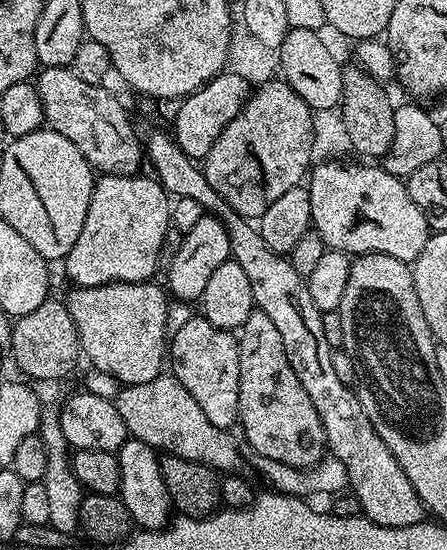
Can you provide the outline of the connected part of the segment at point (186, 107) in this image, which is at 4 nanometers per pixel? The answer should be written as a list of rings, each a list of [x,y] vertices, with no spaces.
[[[222,71],[216,77],[212,77],[203,87],[199,87],[195,92],[180,102],[177,109],[177,118],[173,121],[171,136],[176,141],[178,147],[194,159],[203,159],[215,147],[215,139],[223,135],[223,127],[239,115],[239,111],[245,106],[251,92],[251,84],[240,75],[235,75],[228,71]]]

